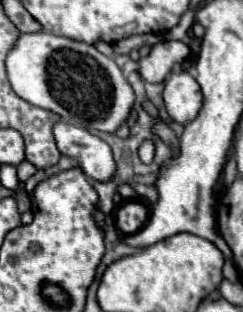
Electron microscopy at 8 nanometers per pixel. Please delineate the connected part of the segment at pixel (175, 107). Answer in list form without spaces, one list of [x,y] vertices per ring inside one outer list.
[[[176,71],[166,81],[164,103],[174,121],[190,123],[202,107],[200,85],[188,71]]]

